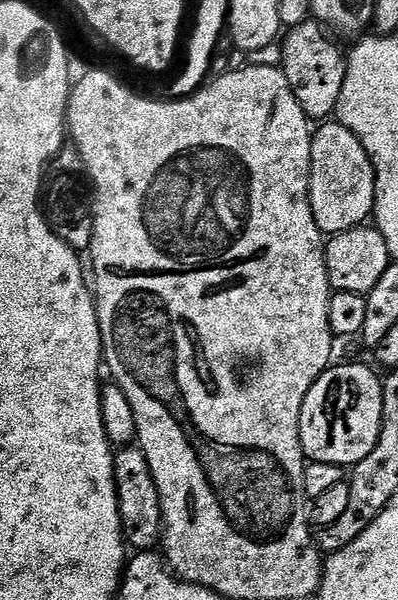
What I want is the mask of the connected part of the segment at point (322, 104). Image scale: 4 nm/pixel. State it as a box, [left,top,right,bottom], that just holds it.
[281,20,347,120]

